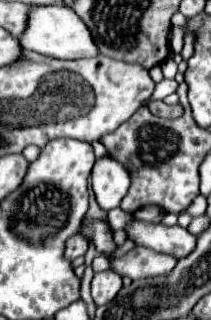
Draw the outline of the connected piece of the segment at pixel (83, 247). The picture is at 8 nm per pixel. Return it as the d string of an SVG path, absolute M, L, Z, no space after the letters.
M72 236L66 240L66 250L64 250L64 258L66 260L74 260L78 256L84 256L84 252L88 250L88 242L80 236Z

